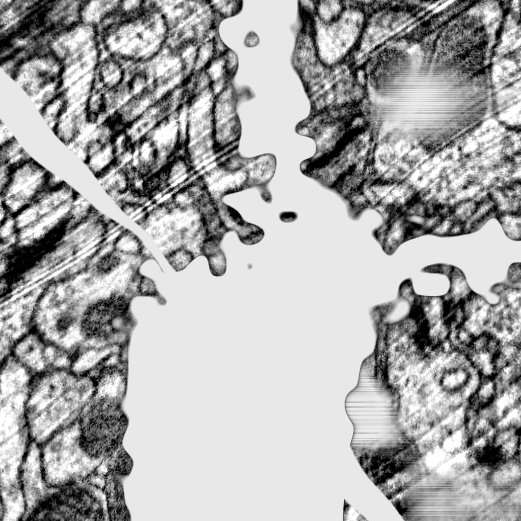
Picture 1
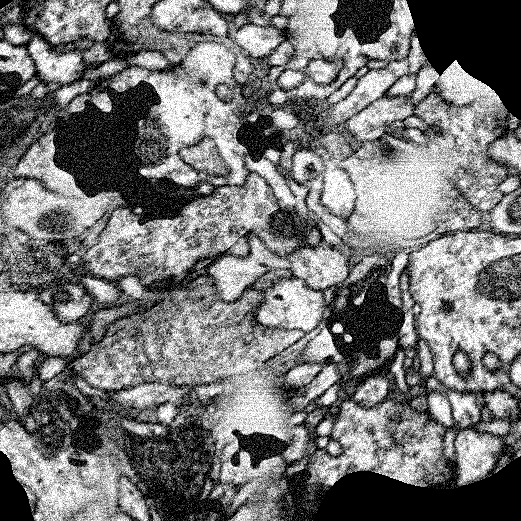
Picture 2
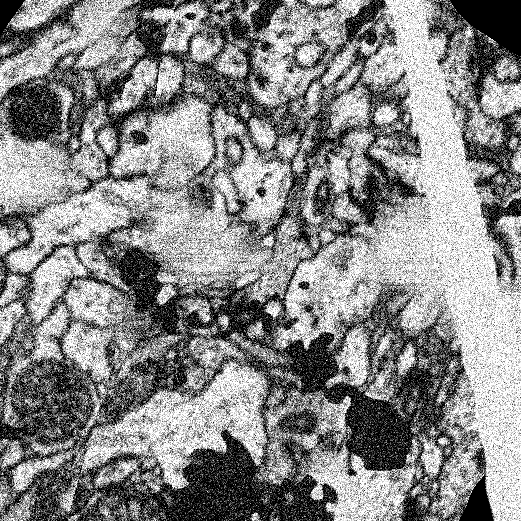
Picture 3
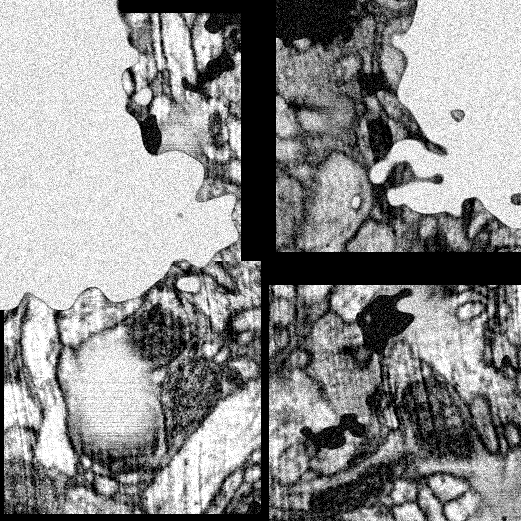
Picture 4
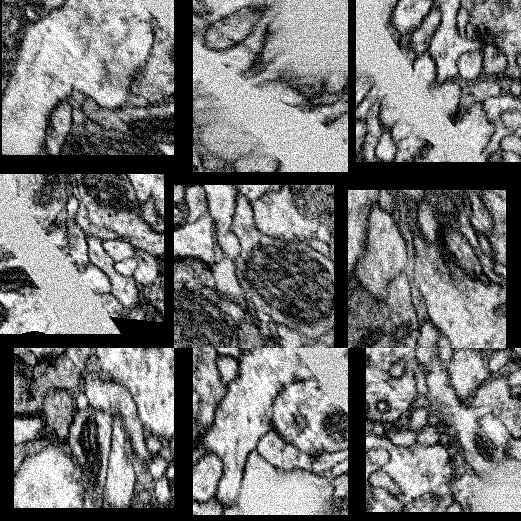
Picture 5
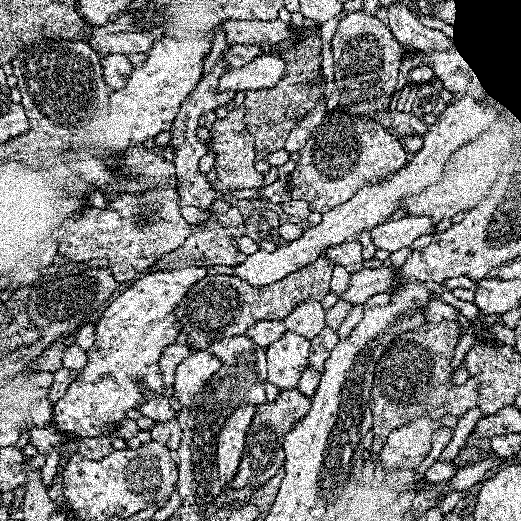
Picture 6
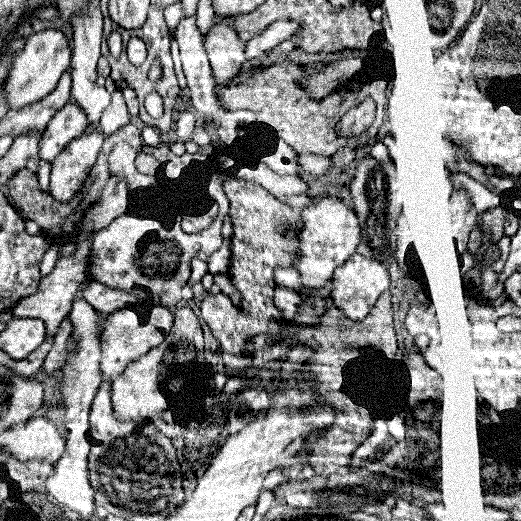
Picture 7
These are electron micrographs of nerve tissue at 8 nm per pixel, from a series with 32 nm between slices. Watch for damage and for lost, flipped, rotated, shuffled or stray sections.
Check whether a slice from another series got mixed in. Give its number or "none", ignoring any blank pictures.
6

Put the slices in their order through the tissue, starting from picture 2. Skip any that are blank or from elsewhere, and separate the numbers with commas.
2, 7, 4, 1, 5, 3

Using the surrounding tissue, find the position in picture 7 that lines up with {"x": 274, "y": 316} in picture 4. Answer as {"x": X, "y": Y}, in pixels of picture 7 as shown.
{"x": 278, "y": 306}

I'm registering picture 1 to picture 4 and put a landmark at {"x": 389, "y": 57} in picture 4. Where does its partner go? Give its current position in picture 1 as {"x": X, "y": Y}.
{"x": 380, "y": 155}

